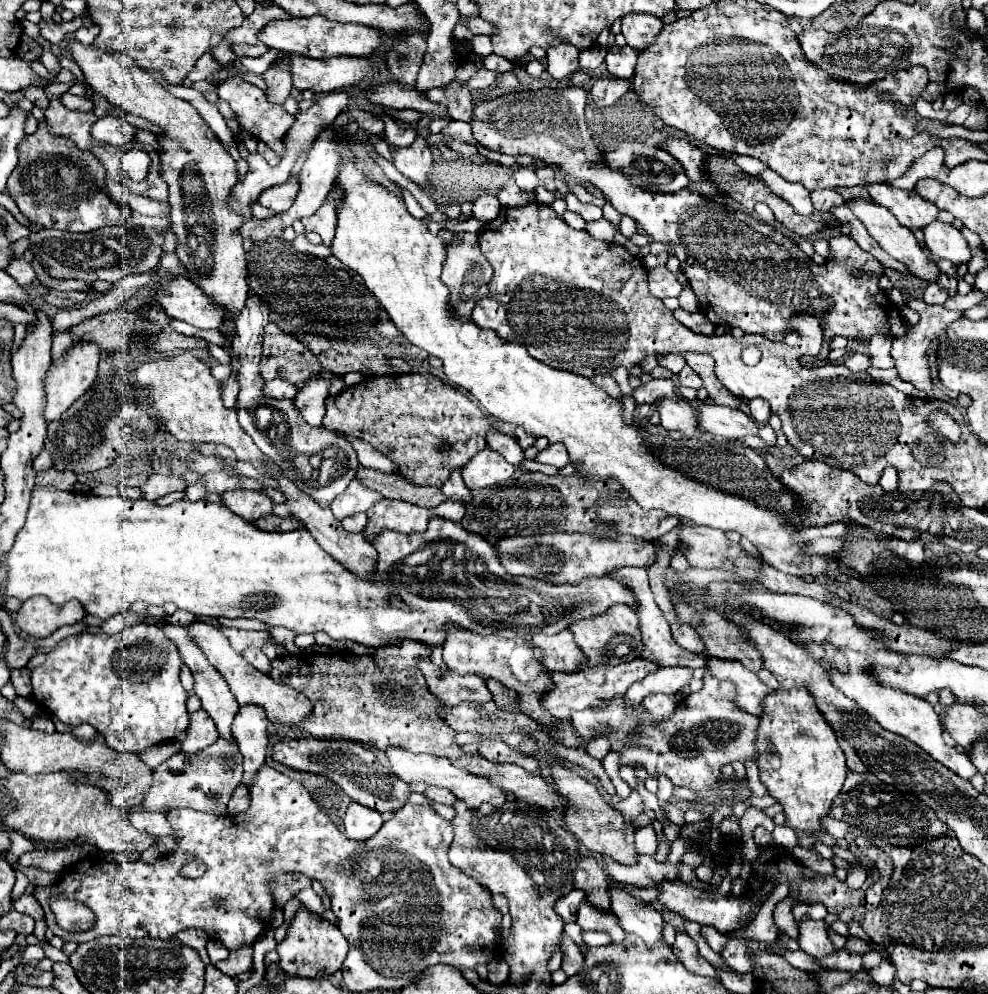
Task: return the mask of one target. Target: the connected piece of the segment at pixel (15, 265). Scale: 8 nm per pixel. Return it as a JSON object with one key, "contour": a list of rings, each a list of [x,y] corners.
{"contour":[[[12,260],[12,264],[8,264],[6,272],[8,272],[20,286],[28,286],[28,284],[36,282],[36,272],[34,272],[34,268],[32,268],[26,260]]]}

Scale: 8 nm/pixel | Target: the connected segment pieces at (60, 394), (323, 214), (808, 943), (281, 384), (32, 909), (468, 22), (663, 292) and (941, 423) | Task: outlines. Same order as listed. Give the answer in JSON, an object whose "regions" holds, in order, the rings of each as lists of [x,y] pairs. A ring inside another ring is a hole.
{"regions":[[[[76,342],[72,344],[64,356],[56,362],[52,362],[52,366],[46,372],[44,378],[44,388],[46,388],[46,408],[44,408],[44,418],[46,422],[58,420],[62,416],[62,412],[66,412],[96,380],[98,374],[98,360],[100,360],[100,346],[94,342]]],[[[322,204],[315,214],[302,218],[306,231],[315,232],[320,235],[324,246],[330,246],[334,240],[334,230],[336,230],[336,208],[332,204]]],[[[808,916],[798,920],[798,944],[802,952],[814,958],[824,958],[836,950],[828,938],[828,924],[824,920],[812,920]]],[[[268,380],[264,384],[264,396],[268,398],[294,398],[298,392],[298,386],[296,384],[290,384],[288,380]]],[[[24,892],[24,896],[14,902],[14,908],[18,912],[24,912],[24,914],[32,916],[34,920],[44,920],[44,910],[42,910],[42,906],[36,902],[36,898],[30,892]]],[[[472,16],[472,18],[466,18],[466,20],[460,18],[460,22],[462,22],[472,34],[488,34],[488,32],[492,32],[492,26],[490,26],[486,20],[482,20],[480,16]]],[[[664,266],[664,270],[648,270],[648,286],[650,286],[650,292],[652,296],[656,298],[668,298],[668,296],[674,296],[678,298],[680,292],[682,292],[682,286],[680,282],[676,280],[676,276]]],[[[946,412],[932,414],[932,428],[936,428],[942,436],[948,436],[950,440],[956,440],[960,436],[960,426],[954,422],[954,418]]]]}

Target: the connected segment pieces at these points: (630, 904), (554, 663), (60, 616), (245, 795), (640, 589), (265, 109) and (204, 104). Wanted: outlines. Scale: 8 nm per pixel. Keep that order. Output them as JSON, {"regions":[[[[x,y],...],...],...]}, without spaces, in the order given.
{"regions":[[[[610,886],[608,892],[612,900],[612,912],[616,912],[620,928],[640,936],[648,948],[652,948],[656,940],[662,940],[664,920],[652,904],[634,898],[628,890],[618,886]]],[[[564,630],[560,634],[538,634],[532,638],[536,646],[544,650],[544,666],[548,670],[560,670],[560,672],[580,672],[586,666],[586,656],[574,642],[574,636],[570,630]]],[[[28,598],[18,610],[16,624],[32,638],[46,638],[60,626],[82,622],[84,616],[86,612],[78,600],[56,606],[48,598]]],[[[240,784],[240,786],[234,790],[234,794],[232,794],[230,802],[228,802],[228,814],[240,814],[240,812],[244,812],[248,806],[250,806],[250,792],[248,792],[248,788],[246,788],[244,784]]],[[[638,570],[638,578],[636,580],[630,580],[630,588],[632,592],[636,592],[636,600],[640,604],[638,608],[638,618],[640,618],[640,630],[644,632],[644,646],[646,650],[642,652],[642,658],[646,660],[656,660],[656,664],[660,666],[684,666],[684,668],[692,668],[692,670],[706,670],[708,668],[708,660],[710,656],[708,654],[694,654],[694,652],[688,652],[684,648],[680,648],[676,644],[676,640],[672,638],[672,632],[670,632],[670,624],[668,620],[664,618],[662,610],[656,606],[654,602],[654,596],[652,596],[652,590],[648,586],[648,574],[646,570]]],[[[226,80],[226,82],[222,82],[222,84],[216,86],[216,94],[218,94],[220,98],[224,98],[224,100],[232,106],[232,110],[234,110],[236,116],[238,116],[238,122],[240,122],[248,132],[252,132],[252,134],[254,134],[256,138],[260,138],[266,146],[270,146],[270,148],[276,152],[276,156],[282,158],[282,156],[286,154],[284,138],[286,138],[290,126],[294,124],[294,116],[290,116],[290,114],[284,110],[284,106],[274,106],[274,104],[270,104],[270,102],[266,100],[264,92],[262,92],[258,86],[254,86],[254,84],[246,82],[246,80]]],[[[176,86],[176,88],[168,88],[168,90],[170,90],[174,96],[186,100],[188,104],[192,104],[192,106],[196,108],[196,112],[204,118],[204,122],[212,128],[212,132],[218,136],[220,142],[224,142],[226,146],[236,144],[236,142],[234,142],[234,134],[230,132],[226,120],[222,118],[222,114],[218,112],[218,108],[204,98],[204,94],[200,94],[200,92],[194,90],[194,88],[184,88],[184,86]]]]}

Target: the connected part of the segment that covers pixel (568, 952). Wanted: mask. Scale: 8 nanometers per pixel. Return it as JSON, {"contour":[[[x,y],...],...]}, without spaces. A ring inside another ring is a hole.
{"contour":[[[566,936],[562,950],[564,950],[562,970],[566,972],[568,978],[570,978],[570,976],[576,976],[576,974],[582,970],[582,966],[584,966],[584,956],[580,954],[580,948]]]}

